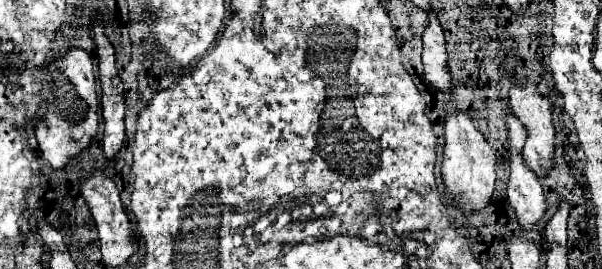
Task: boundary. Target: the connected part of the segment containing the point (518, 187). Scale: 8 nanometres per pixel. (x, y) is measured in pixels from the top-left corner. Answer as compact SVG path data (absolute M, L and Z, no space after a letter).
M509 114L509 140L511 140L511 176L507 182L507 200L513 208L519 228L531 230L535 224L539 224L545 218L547 212L547 200L543 196L543 188L535 174L523 166L523 142L525 142L525 130L519 118Z

